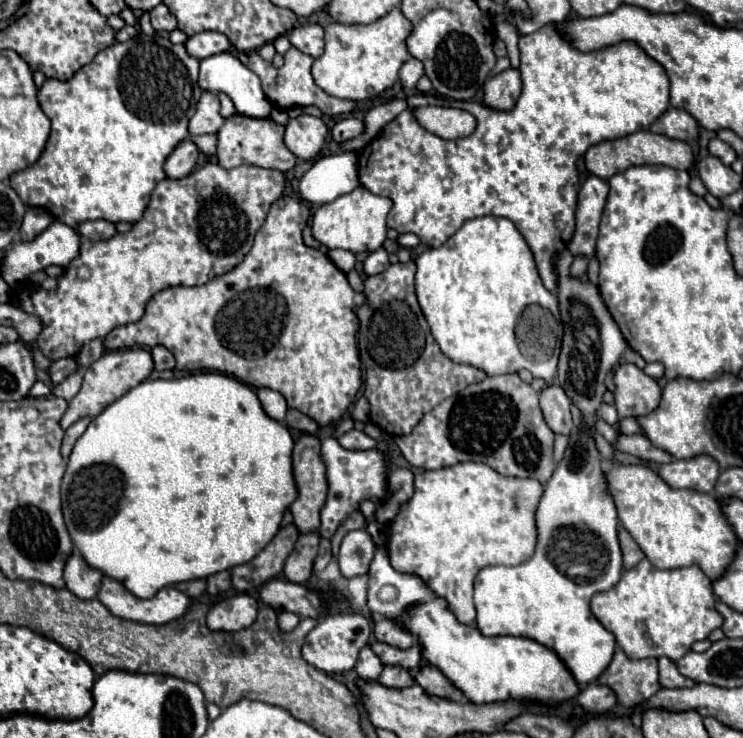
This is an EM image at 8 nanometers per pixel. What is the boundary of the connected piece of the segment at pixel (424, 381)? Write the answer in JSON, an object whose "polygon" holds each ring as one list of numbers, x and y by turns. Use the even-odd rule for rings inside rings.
{"polygon":[[395,263,387,271,367,277,365,279,365,289,363,295,367,299,365,305,359,307,357,317,359,317,359,355,365,365,365,397,371,405,369,421,381,427,387,435,409,435,413,427,423,419,431,407,437,407,443,399,463,391,463,387,469,387,471,383,483,381,487,375,471,365,459,365,453,363,443,355,439,349,437,341,433,339,429,325,421,313,421,307,415,297,415,263]]}

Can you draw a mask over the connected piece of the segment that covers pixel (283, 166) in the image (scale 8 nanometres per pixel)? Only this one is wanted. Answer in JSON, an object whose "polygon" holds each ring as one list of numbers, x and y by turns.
{"polygon":[[243,115,227,117,217,131,217,157,219,165,225,169,249,163,267,169,289,171,297,161,297,157,283,143,283,125,277,125,273,119,251,119]]}

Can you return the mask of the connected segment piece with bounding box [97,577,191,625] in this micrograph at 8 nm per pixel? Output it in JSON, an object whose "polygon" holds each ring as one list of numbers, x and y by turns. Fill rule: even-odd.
{"polygon":[[103,577,97,599,121,619,145,623,145,625,165,625,179,619,191,605,191,599,177,591,175,587,163,587,151,599,139,599,129,593,119,581]]}

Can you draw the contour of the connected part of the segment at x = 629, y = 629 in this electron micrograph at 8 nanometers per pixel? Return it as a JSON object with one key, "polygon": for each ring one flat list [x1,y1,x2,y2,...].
{"polygon":[[647,559,625,571,613,589,595,593,591,613,615,635,617,645,629,659,669,657,677,661,695,641,707,639,713,629,723,625,723,617,715,611,711,579,697,565,661,571]]}

